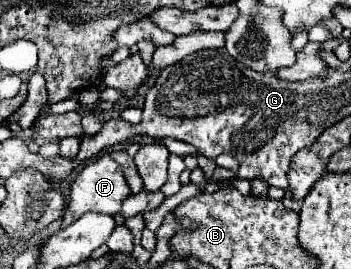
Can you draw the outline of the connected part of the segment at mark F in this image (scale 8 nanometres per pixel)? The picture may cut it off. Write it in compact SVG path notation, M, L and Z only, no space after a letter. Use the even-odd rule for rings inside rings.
M103 154L97 160L89 162L79 172L77 180L73 182L73 186L71 186L71 202L67 206L67 212L65 212L65 218L63 218L63 226L69 226L77 218L81 218L85 212L101 212L101 214L115 216L115 214L121 212L123 200L127 200L129 196L131 196L131 188L125 182L121 166L109 154Z

